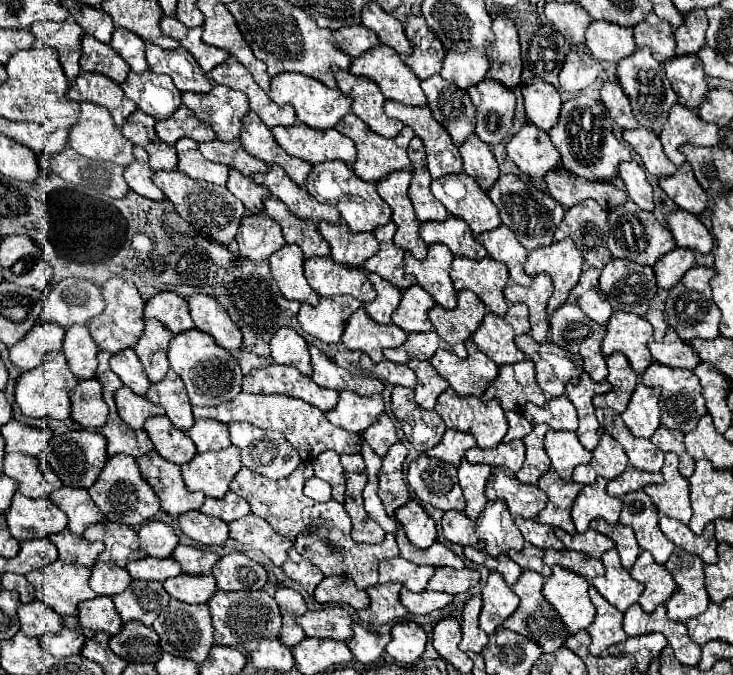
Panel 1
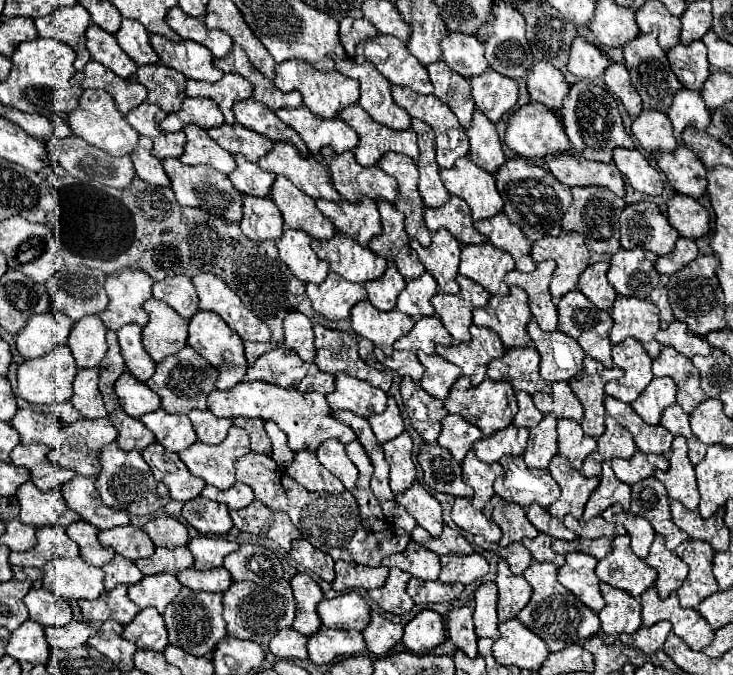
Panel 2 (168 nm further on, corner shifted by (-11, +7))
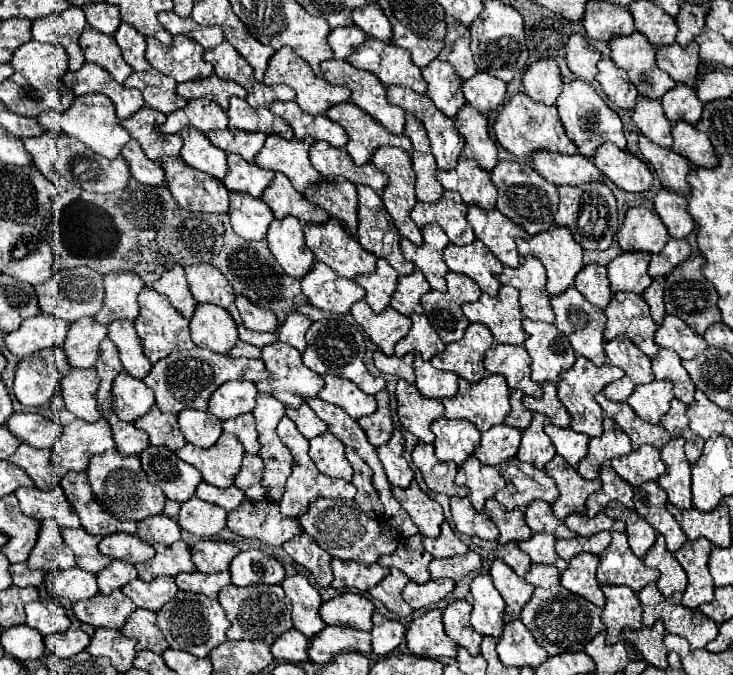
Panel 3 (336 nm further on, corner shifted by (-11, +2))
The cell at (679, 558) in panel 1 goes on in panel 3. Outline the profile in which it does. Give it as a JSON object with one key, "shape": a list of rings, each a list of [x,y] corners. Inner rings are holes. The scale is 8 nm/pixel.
{"shape":[[[707,538],[687,540],[675,552],[675,558],[679,560],[679,564],[683,566],[683,570],[687,572],[687,578],[689,578],[681,604],[691,610],[713,600],[715,586],[713,586],[713,578],[707,568],[709,554],[711,554],[711,542]]]}

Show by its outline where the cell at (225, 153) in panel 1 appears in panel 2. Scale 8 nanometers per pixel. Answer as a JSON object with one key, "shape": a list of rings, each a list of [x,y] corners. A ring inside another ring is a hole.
{"shape":[[[223,123],[221,127],[213,127],[209,129],[209,137],[231,155],[241,153],[251,163],[257,163],[257,159],[263,157],[263,153],[267,153],[273,145],[269,137],[263,137],[239,123],[233,123],[233,125]]]}

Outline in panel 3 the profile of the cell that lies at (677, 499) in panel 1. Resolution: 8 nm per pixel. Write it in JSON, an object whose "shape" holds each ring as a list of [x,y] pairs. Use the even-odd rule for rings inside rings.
{"shape":[[[675,438],[661,448],[661,460],[667,466],[667,472],[657,480],[659,486],[667,492],[669,502],[679,508],[687,510],[693,508],[691,502],[691,464],[683,452],[683,438]]]}

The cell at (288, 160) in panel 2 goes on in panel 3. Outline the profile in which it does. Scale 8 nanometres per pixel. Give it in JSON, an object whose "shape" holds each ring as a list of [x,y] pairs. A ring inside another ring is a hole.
{"shape":[[[271,134],[267,136],[261,152],[255,156],[255,164],[285,174],[295,190],[305,192],[309,186],[323,184],[323,176],[309,162],[311,146],[313,140],[283,140],[281,136]]]}

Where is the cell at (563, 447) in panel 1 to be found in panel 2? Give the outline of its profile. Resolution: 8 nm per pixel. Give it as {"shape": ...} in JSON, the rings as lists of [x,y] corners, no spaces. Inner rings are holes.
{"shape":[[[557,419],[559,455],[567,457],[575,469],[581,469],[583,459],[597,449],[597,441],[583,433],[581,425],[571,419]]]}

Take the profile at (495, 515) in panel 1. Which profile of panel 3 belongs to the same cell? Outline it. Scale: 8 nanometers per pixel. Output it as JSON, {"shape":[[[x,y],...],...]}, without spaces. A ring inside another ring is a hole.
{"shape":[[[491,498],[485,502],[485,514],[499,528],[499,544],[521,542],[521,540],[527,540],[533,536],[529,526],[523,520],[523,512],[519,508],[505,510],[495,498]]]}

